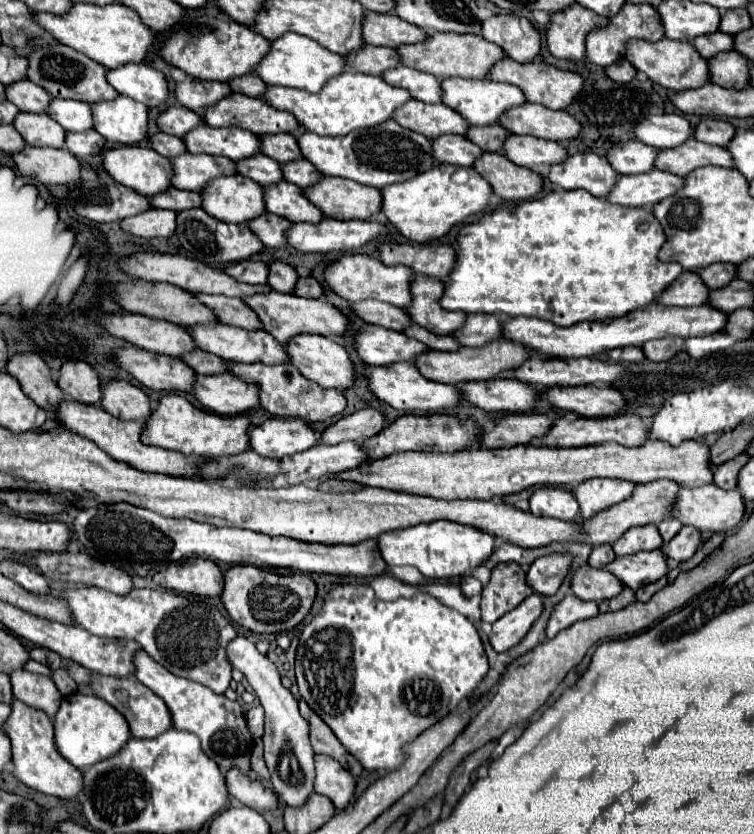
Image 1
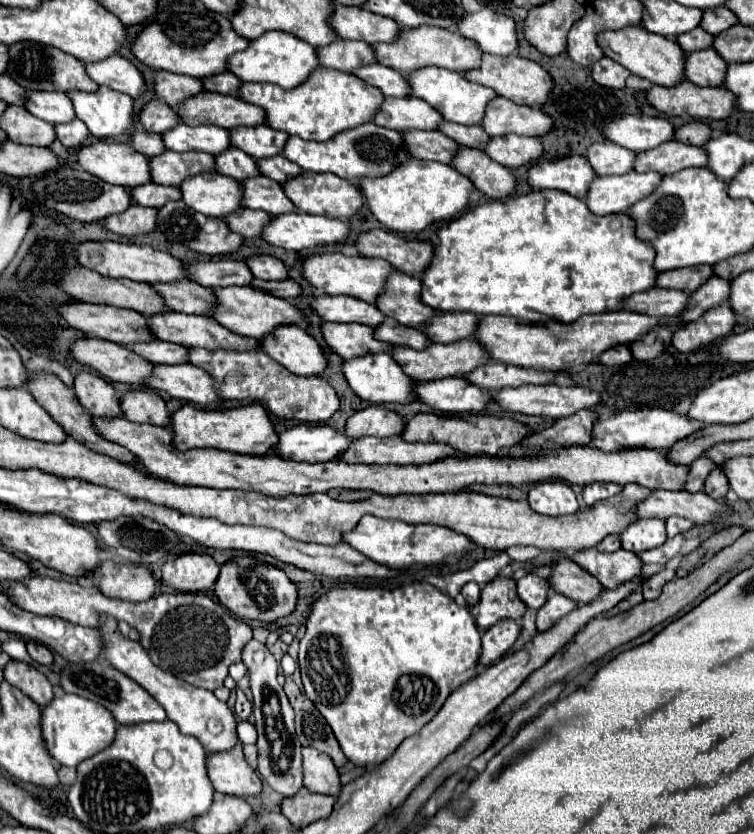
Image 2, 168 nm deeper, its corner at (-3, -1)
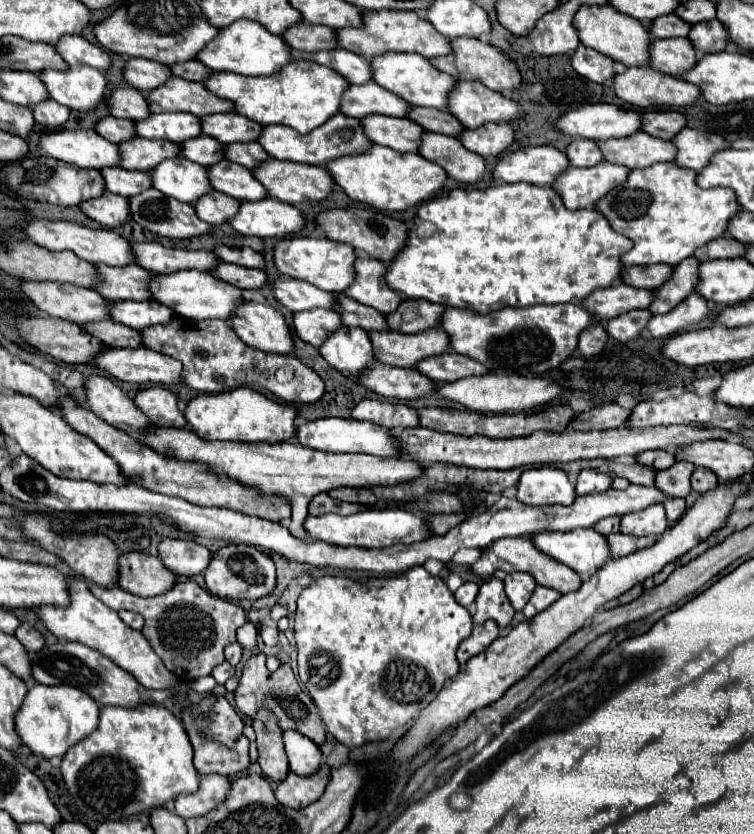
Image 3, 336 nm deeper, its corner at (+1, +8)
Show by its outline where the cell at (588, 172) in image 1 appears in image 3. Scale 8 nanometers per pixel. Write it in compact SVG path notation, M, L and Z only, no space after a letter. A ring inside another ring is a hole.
M554 146L522 148L506 154L494 168L494 180L530 182L536 186L552 186L556 178L568 170L566 154Z

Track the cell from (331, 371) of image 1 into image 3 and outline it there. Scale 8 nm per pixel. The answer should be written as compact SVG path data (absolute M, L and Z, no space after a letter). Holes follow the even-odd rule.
M246 302L236 308L236 314L230 318L230 326L234 332L252 348L264 350L268 354L292 354L294 352L294 340L290 326L284 320L284 314L278 312L274 306L260 304L260 302Z

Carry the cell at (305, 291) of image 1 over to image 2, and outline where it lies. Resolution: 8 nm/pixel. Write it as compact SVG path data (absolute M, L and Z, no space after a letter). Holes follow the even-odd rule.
M252 279L250 287L266 291L270 295L276 295L280 299L296 299L300 295L300 285L294 283L292 279L284 279L284 281L262 281L262 279Z

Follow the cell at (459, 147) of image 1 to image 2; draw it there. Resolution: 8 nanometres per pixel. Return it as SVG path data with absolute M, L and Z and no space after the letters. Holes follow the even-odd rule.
M410 129L410 131L402 131L400 135L402 135L402 141L404 141L408 153L412 157L424 159L424 161L448 163L448 161L452 161L452 155L458 149L458 145L440 131Z

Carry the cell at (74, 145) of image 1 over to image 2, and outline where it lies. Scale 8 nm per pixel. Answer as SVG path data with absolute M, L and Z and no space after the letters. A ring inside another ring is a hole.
M80 119L60 123L54 129L56 129L56 139L62 141L64 147L72 147L72 149L78 149L86 141L86 137L90 135L88 129L84 127L84 123L80 123Z

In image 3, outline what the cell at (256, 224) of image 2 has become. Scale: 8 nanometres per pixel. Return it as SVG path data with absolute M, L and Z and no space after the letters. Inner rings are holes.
M210 192L204 198L200 198L194 208L198 218L202 218L204 222L218 226L218 224L226 224L230 218L234 218L240 210L240 204L236 198L228 198L226 194L220 192Z

